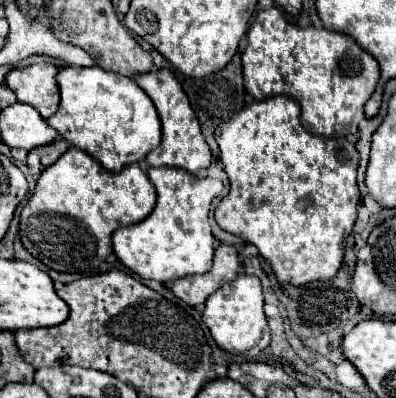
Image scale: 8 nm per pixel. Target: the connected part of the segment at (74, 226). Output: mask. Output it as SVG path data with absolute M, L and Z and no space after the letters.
M71 146L67 154L63 154L63 158L55 162L55 166L51 166L51 170L43 170L43 174L39 176L35 192L21 212L19 236L27 252L41 260L47 268L53 268L57 272L89 272L101 266L113 252L111 234L121 226L145 220L155 208L155 202L155 188L139 164L131 164L121 172L109 172L87 152Z

